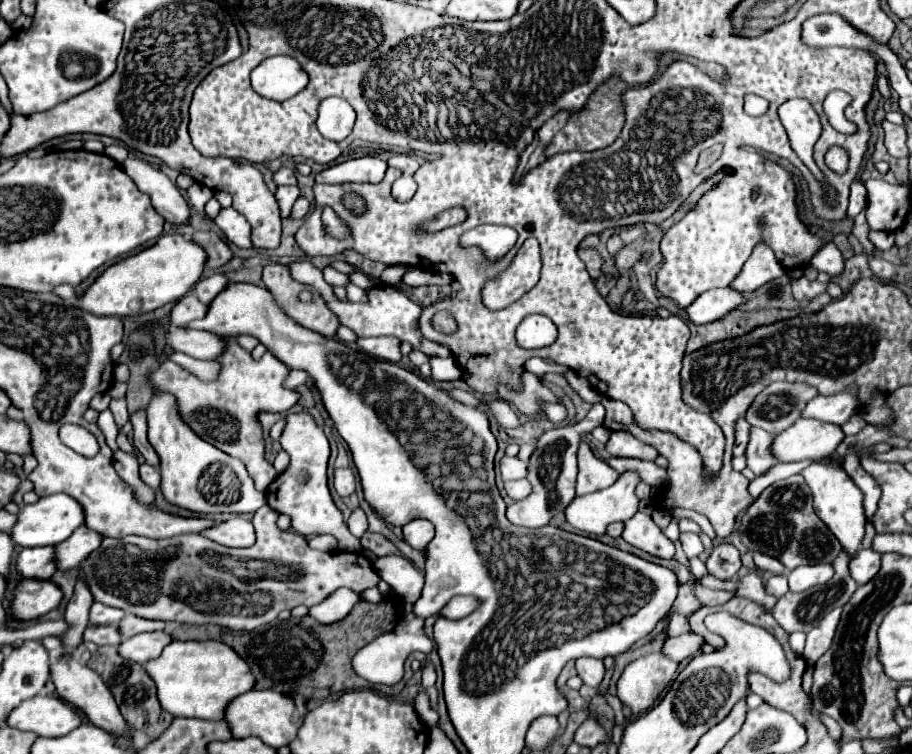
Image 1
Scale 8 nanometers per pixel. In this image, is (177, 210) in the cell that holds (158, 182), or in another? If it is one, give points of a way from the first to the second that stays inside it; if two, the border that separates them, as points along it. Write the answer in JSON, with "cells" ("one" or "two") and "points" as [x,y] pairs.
{"cells":"one","points":[[169,197]]}

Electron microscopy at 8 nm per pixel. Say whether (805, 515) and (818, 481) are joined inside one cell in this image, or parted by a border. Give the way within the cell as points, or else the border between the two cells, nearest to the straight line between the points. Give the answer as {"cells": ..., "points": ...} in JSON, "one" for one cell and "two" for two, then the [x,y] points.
{"cells":"two","points":[[801,473],[801,476],[803,476],[808,487],[811,489],[817,516],[831,530],[832,535],[835,535],[835,538],[839,540],[842,551]]}

